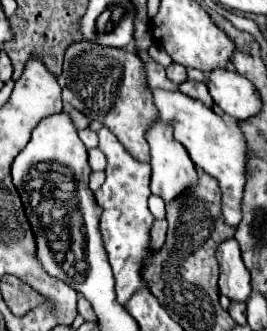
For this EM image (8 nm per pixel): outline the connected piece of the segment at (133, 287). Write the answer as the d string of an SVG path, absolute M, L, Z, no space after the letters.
M108 128L98 130L98 140L98 148L104 152L108 160L106 182L96 192L96 202L102 208L100 234L104 240L108 262L116 278L116 300L124 306L128 298L146 284L142 278L140 264L152 252L150 226L154 222L154 216L150 214L146 204L150 196L150 164L140 164L138 160L134 160Z

